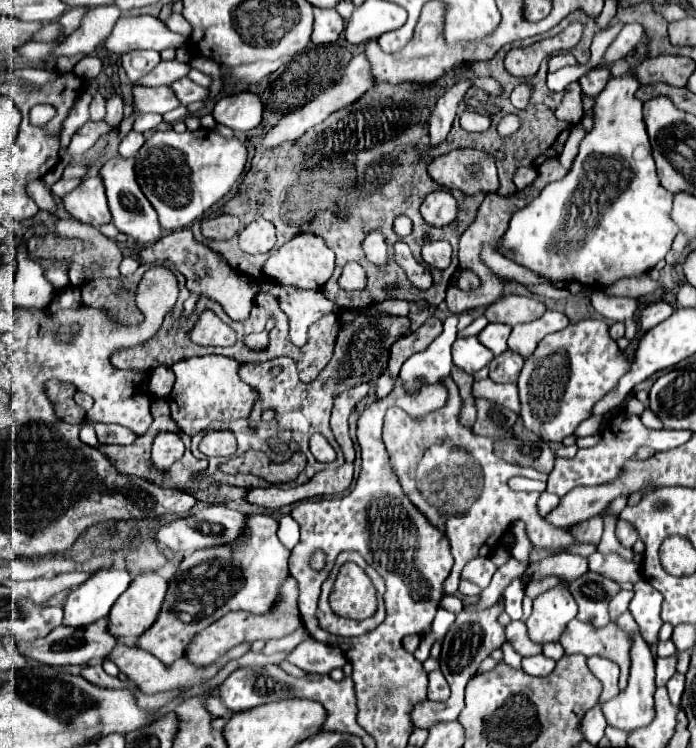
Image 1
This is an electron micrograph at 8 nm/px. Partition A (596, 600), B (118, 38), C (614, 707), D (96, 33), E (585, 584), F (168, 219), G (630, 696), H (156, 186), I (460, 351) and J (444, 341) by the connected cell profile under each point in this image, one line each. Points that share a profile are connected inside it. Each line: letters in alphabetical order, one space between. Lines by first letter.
A E
B
C G
D
F H
I
J

